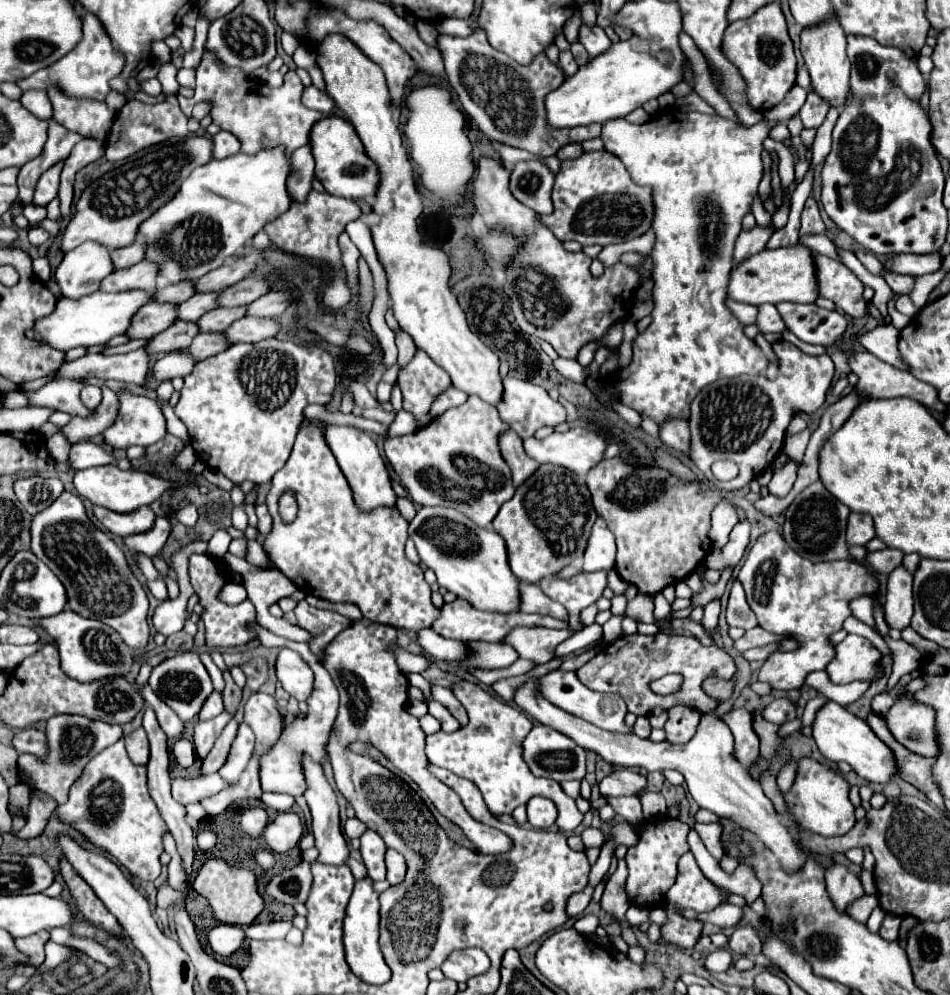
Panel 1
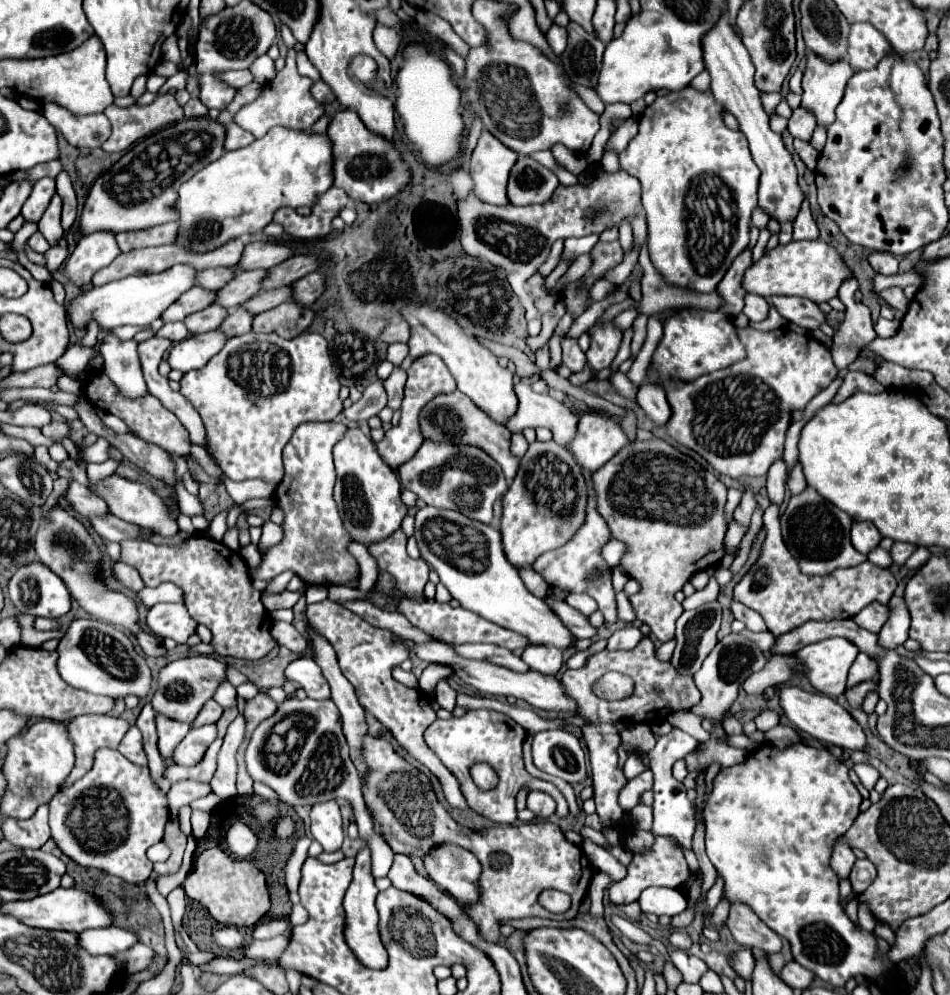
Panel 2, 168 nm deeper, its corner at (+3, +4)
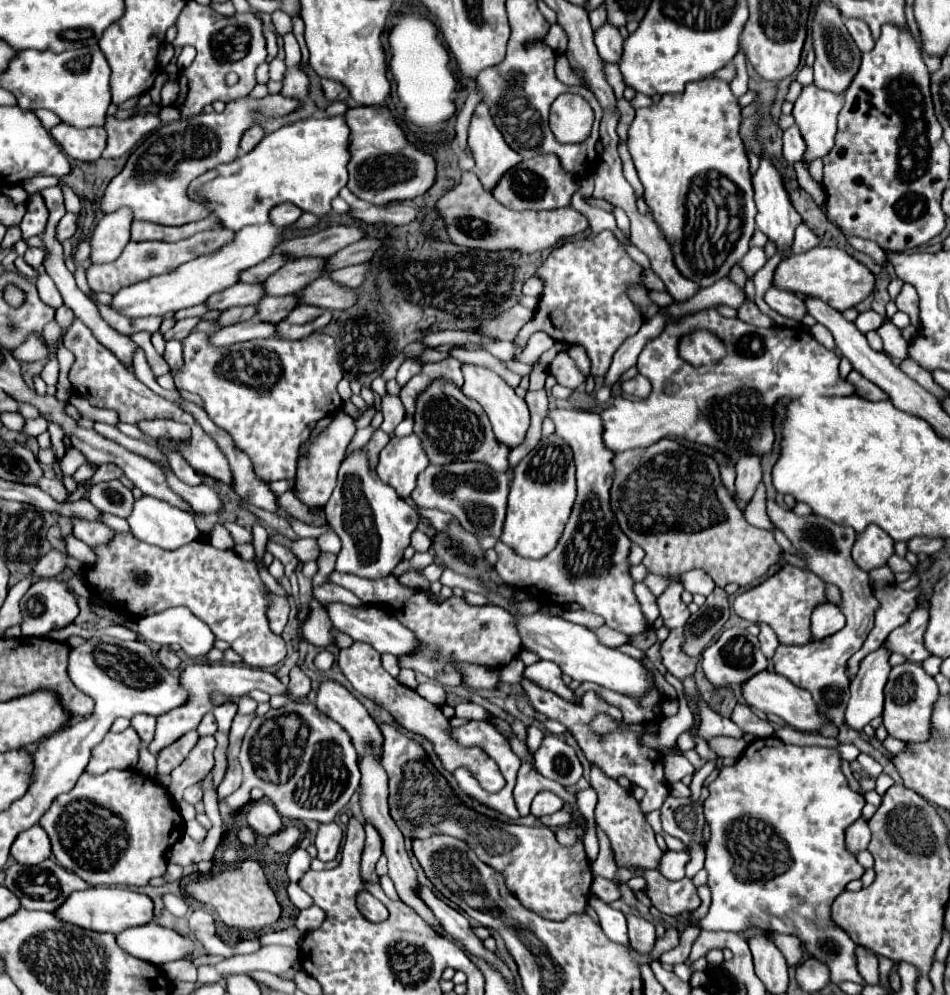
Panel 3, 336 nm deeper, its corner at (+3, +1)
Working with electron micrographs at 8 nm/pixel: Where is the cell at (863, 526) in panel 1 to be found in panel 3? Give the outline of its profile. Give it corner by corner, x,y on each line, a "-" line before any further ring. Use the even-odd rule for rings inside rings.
869,526
857,536
853,546
853,560
865,572
881,568
887,564
889,556
895,554
893,546
895,542
889,538
889,534
885,534
879,526

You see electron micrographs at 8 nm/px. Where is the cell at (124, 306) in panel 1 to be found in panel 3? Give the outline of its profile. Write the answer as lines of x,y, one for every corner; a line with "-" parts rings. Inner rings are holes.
267,222
265,226
245,226
243,230
235,232
233,242
221,246
219,250
199,256
191,262
185,262
171,274
153,276
145,282
137,282
133,286
119,290
113,296
111,308
115,308
117,312
129,318
143,318
143,316
165,316
169,312
177,312
181,308
201,304
209,296
237,284
241,272
267,260
281,242
283,242
283,228
277,228
271,222

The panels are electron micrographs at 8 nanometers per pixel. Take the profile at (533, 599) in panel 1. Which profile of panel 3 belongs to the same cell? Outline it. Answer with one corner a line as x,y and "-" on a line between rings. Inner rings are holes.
601,626
601,628
593,630
593,632
597,634
597,638
599,638
605,646
613,646
613,648
623,646
623,644
629,644
629,640
631,640
627,634
621,634
621,632
611,630
611,628
607,628
607,626

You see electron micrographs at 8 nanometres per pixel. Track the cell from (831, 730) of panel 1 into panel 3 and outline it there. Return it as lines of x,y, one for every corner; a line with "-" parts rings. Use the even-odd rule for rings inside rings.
763,670
761,674
755,674
753,678
749,678
749,682
743,682
741,696
745,698
747,706
751,706
759,712
765,712
765,714
777,714
795,730
819,730
823,724
829,724
817,712
817,706
807,690
797,688
793,682
789,682
789,678
785,678
773,670

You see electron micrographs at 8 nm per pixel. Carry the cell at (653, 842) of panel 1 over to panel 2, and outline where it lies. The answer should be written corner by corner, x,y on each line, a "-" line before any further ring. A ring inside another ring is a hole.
655,837
653,845
641,853
635,853
633,855
633,861
631,865
627,867
627,877
617,881
617,883
611,883
609,887
609,897
615,905
621,905
621,903
633,903
639,899
641,891
647,889
647,887
675,887
679,889
681,883
685,883
685,879
689,879
691,875
691,869
683,857
683,851
681,851
681,845
677,843
677,839
669,839
669,837

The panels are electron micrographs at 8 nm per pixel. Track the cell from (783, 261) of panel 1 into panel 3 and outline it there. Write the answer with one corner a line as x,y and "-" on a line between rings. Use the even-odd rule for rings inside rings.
817,246
809,252
791,254
785,260
781,260
781,264
775,270
773,286
789,290
789,292
815,296
815,298
827,302
829,306
833,306
835,310
845,312
849,308
855,308
857,304
861,304
873,292
875,276
871,274
871,270
865,264
861,264
859,260
849,256
845,250

